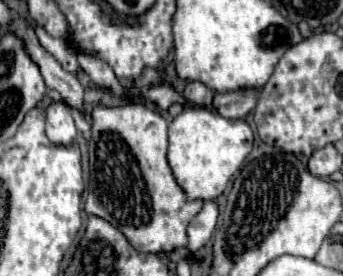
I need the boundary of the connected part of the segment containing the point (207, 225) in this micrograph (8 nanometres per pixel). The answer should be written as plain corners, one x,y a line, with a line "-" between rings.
204,202
200,214
196,214
196,218
192,218
192,222
188,224
188,250
190,252
200,250
210,240
216,228
216,222
218,222
216,202

